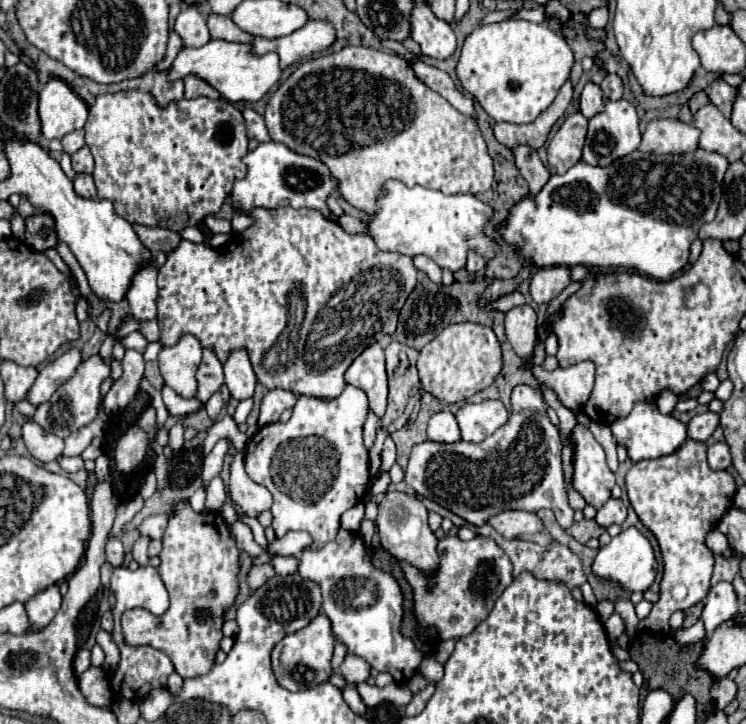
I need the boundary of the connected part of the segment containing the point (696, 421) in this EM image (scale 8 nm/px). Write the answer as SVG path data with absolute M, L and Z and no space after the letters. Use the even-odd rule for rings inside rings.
M712 411L694 415L688 421L688 437L690 439L696 439L696 441L708 441L708 437L718 427L718 421L720 421L720 415L718 413L712 413Z

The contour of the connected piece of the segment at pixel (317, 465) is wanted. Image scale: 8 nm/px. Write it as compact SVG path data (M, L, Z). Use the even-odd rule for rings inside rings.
M346 385L340 397L336 399L300 397L292 411L292 417L286 423L264 425L246 443L244 461L248 477L264 485L274 497L270 511L274 515L272 529L276 537L284 535L286 531L306 531L312 537L312 549L320 549L336 537L342 513L354 507L364 497L370 481L368 451L362 445L362 427L366 415L368 415L366 393L354 385Z

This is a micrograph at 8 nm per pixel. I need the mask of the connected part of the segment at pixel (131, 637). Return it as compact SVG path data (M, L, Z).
M188 501L178 503L174 509L176 515L168 521L166 533L162 537L164 543L160 553L162 563L158 567L158 573L170 593L170 601L172 601L170 609L160 617L154 617L144 609L130 609L122 615L122 631L130 645L152 645L164 651L172 659L176 673L184 679L192 679L192 677L206 675L214 665L214 655L220 649L220 639L222 639L224 611L234 603L234 597L238 593L236 573L238 573L240 551L236 549L236 543L232 541L228 525L220 517L220 513L194 513Z

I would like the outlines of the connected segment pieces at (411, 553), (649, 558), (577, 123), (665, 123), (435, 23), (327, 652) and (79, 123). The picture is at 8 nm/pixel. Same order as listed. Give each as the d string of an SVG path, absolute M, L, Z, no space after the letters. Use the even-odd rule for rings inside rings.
M390 491L384 495L382 503L378 505L378 517L376 517L376 527L380 533L382 549L392 553L400 561L408 561L414 567L422 569L424 573L432 573L438 563L436 555L436 535L428 527L428 513L422 501L416 495L408 495L402 491Z
M634 527L622 531L620 535L616 535L608 545L600 547L598 555L592 561L592 573L596 577L602 579L610 579L614 583L618 583L622 589L626 591L646 591L654 579L656 579L656 571L658 571L658 563L652 551L650 541Z
M572 113L570 117L566 117L564 125L558 129L548 145L548 161L552 173L564 173L580 161L586 127L588 119L582 113Z
M652 119L642 133L640 151L656 153L684 153L698 147L700 131L694 125L688 125L680 119Z
M414 3L410 37L420 45L424 55L434 59L448 59L456 51L456 37L450 25L438 19L428 3Z
M316 615L304 629L284 635L284 639L274 645L270 657L272 657L272 671L276 681L290 691L302 691L326 683L328 677L332 675L332 667L330 667L332 649L334 649L334 635L328 617Z
M50 79L40 91L38 115L46 139L62 139L66 133L82 129L88 105L60 79Z

